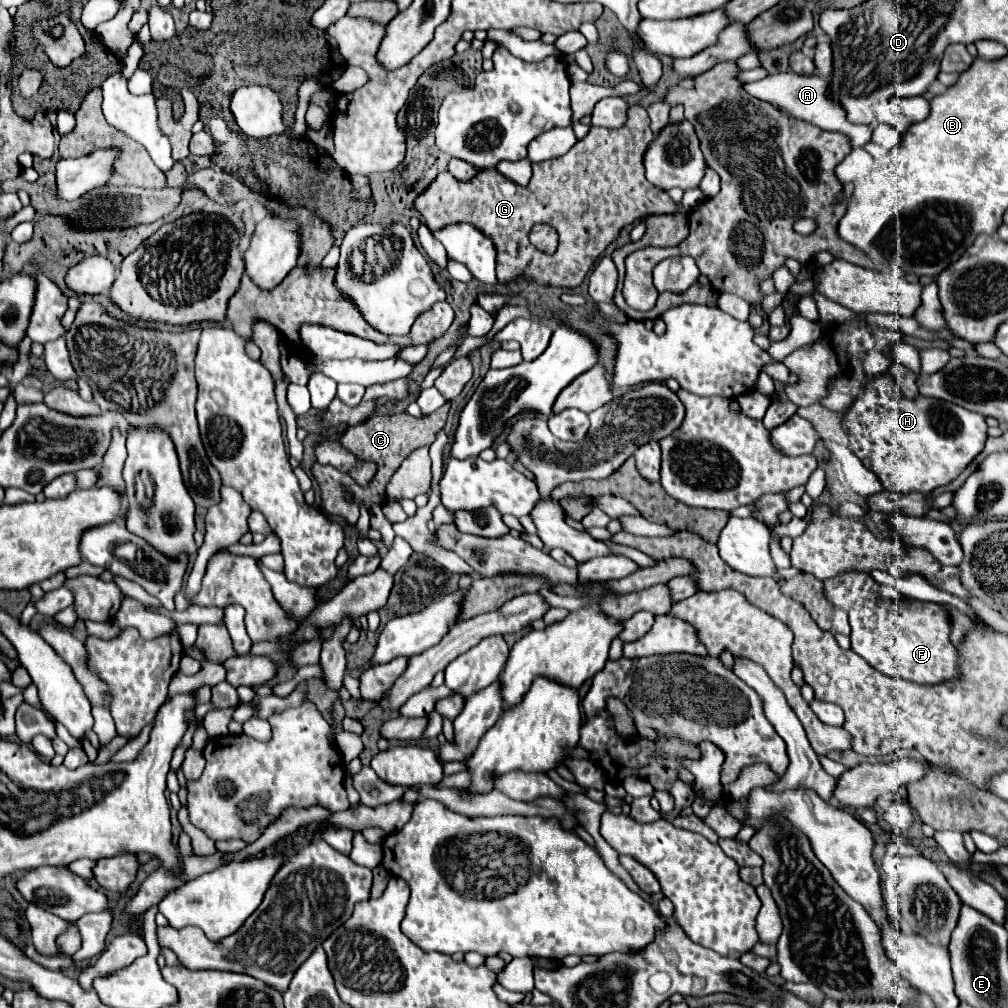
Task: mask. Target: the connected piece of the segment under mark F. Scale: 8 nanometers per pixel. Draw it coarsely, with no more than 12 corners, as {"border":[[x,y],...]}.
{"border":[[864,571],[822,583],[852,651],[920,685],[960,679],[946,607]]}

